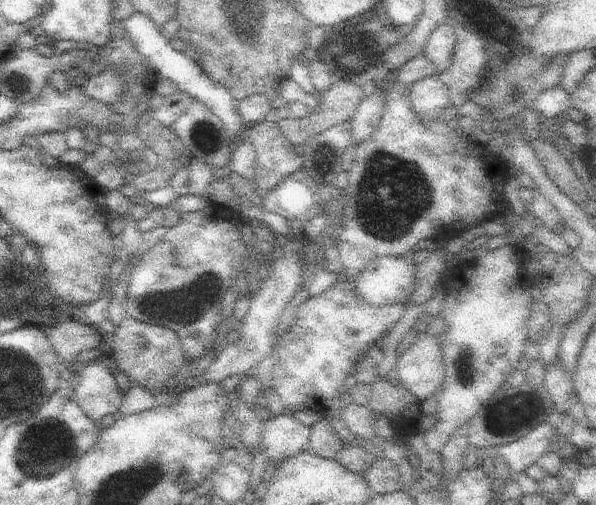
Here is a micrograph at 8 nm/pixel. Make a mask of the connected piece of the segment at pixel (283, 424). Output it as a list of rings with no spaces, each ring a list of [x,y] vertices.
[[[272,415],[264,421],[262,445],[266,459],[280,463],[284,457],[310,451],[310,427],[290,415]]]

